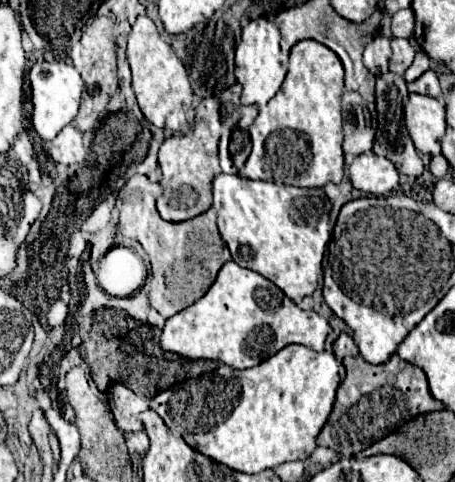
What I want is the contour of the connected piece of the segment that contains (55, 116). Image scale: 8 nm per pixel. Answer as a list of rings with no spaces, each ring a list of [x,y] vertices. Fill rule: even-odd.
[[[35,62],[29,70],[29,82],[31,82],[31,100],[33,100],[33,128],[37,130],[37,134],[43,140],[53,140],[57,136],[57,132],[71,124],[77,116],[79,110],[79,102],[81,102],[81,94],[85,88],[85,82],[81,78],[81,74],[75,70],[73,64],[67,62]]]

